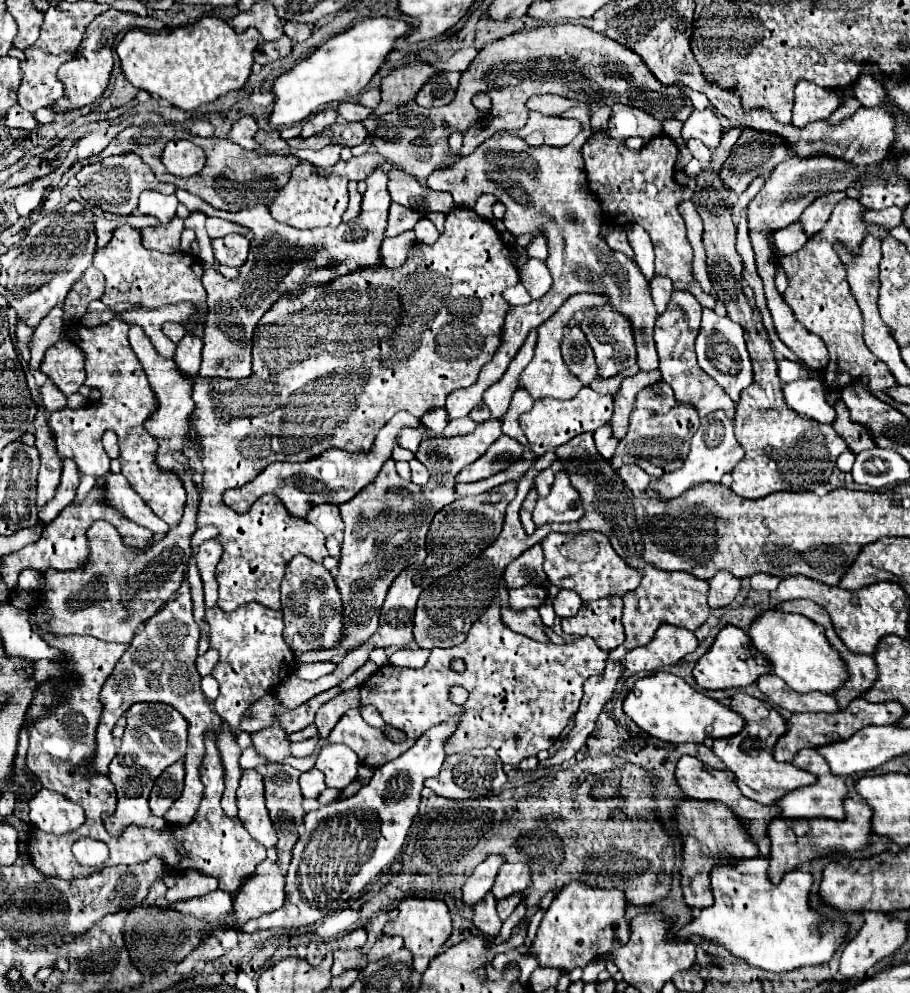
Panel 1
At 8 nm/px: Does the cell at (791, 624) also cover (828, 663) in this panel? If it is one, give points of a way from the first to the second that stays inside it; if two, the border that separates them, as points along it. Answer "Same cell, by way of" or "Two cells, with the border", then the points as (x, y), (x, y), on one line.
Same cell, by way of (812, 657)

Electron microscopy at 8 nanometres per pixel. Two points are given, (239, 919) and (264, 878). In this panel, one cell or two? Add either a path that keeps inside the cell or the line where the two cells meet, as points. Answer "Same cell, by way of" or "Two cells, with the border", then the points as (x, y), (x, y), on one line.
Same cell, by way of (250, 901)

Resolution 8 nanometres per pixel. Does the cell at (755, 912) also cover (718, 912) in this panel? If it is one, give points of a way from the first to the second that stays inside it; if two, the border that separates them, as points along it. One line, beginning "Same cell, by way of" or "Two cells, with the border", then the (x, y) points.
Same cell, by way of (736, 917)

